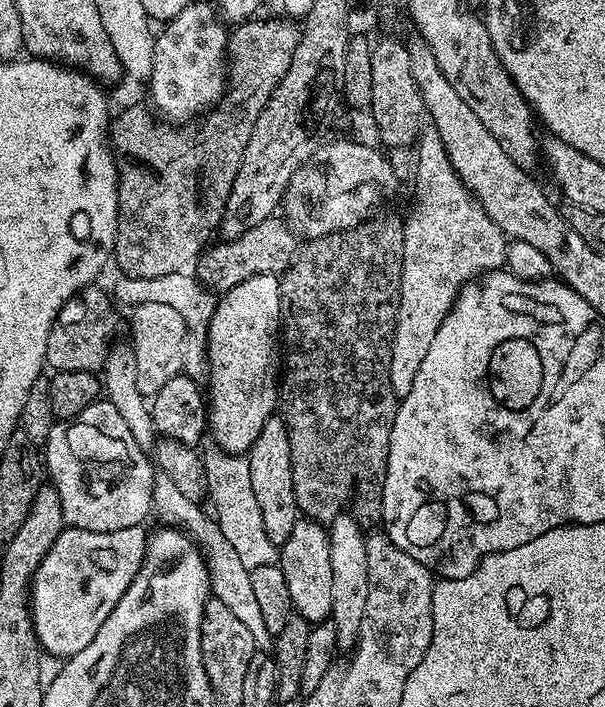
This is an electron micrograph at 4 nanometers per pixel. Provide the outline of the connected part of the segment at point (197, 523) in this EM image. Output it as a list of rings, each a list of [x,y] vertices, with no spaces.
[[[161,471],[153,475],[152,512],[162,519],[160,521],[165,525],[175,526],[191,538],[192,543],[200,549],[200,554],[204,557],[204,565],[208,567],[208,586],[211,595],[218,602],[222,602],[222,606],[227,606],[246,626],[246,630],[250,630],[250,638],[254,638],[259,651],[271,653],[274,648],[274,637],[270,634],[270,630],[266,630],[266,622],[262,619],[260,607],[254,599],[250,570],[242,566],[238,553],[235,552],[234,546],[230,546],[226,534],[222,534],[219,524],[209,513],[207,516],[200,507],[197,501],[186,498],[186,494],[179,492],[174,478]]]

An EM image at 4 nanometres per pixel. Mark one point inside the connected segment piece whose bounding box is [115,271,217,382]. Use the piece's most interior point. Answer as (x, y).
(182, 290)

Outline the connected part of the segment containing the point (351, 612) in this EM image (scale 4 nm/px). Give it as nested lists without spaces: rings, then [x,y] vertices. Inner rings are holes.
[[[341,514],[327,525],[330,542],[330,570],[332,572],[332,601],[330,610],[334,622],[334,634],[337,635],[337,649],[355,649],[362,618],[366,618],[366,597],[370,595],[370,570],[366,566],[366,532],[360,529],[357,517],[352,514]]]

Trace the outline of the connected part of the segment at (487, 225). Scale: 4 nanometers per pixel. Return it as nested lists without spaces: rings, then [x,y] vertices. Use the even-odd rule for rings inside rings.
[[[428,124],[421,129],[417,137],[417,150],[418,164],[414,176],[416,205],[404,220],[400,305],[396,329],[392,335],[390,358],[390,386],[400,398],[410,394],[410,386],[414,386],[414,378],[418,375],[418,366],[422,366],[422,358],[426,358],[430,342],[434,342],[434,334],[438,334],[438,326],[442,326],[446,314],[455,304],[456,295],[465,284],[475,281],[481,274],[503,269],[509,245],[503,230],[486,214],[484,207],[476,201],[455,172],[433,125]]]

